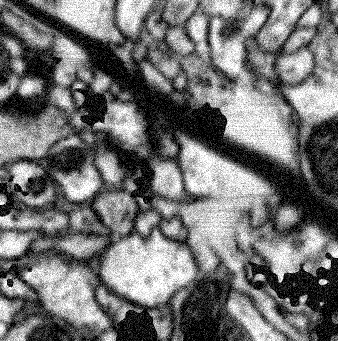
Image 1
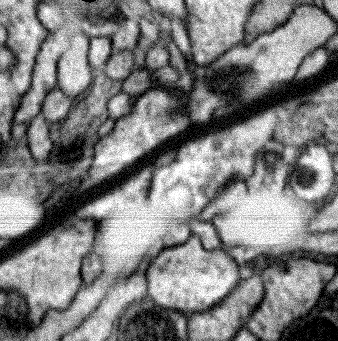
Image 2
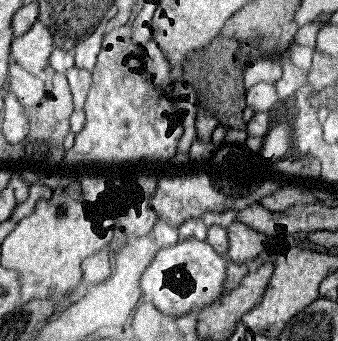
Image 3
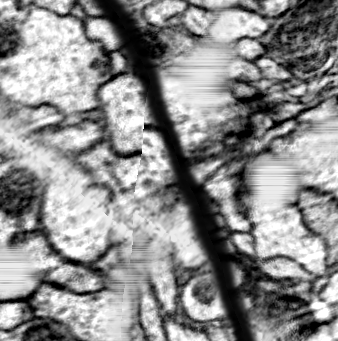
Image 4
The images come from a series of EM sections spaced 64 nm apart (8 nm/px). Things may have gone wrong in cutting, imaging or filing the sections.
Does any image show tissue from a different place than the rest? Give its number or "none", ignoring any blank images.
none

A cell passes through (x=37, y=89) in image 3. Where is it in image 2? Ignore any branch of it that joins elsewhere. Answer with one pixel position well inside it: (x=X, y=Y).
(x=57, y=106)

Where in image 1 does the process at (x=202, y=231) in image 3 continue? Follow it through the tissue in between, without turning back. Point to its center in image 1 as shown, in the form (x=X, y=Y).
(x=174, y=229)

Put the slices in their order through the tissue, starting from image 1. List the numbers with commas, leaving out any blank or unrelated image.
1, 2, 4, 3

